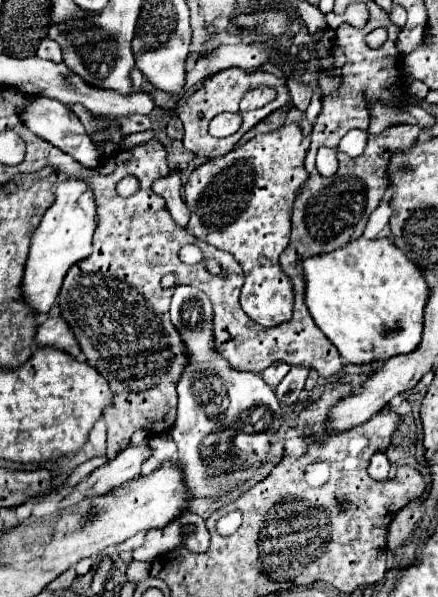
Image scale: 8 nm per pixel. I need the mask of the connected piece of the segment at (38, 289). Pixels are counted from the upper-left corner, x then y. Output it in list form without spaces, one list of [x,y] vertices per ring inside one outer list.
[[[60,177],[54,193],[56,193],[54,205],[44,213],[40,225],[32,235],[30,255],[26,261],[24,283],[22,283],[24,301],[28,301],[28,305],[40,315],[46,315],[54,305],[66,273],[76,263],[90,257],[92,235],[98,223],[94,191],[88,183],[76,177]]]

